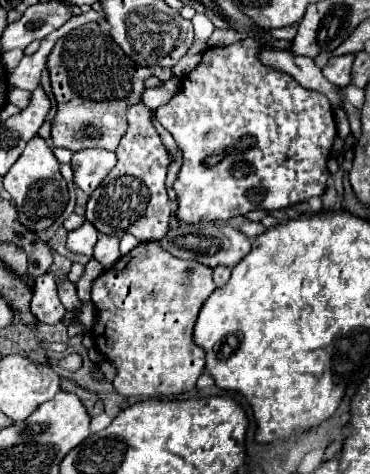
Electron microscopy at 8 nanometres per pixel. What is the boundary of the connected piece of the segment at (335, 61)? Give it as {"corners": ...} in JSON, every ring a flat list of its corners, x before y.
{"corners":[[346,54,346,56,332,56,326,66,322,68,324,76,336,84,336,86,348,86,350,84,350,68,352,68,354,56]]}

